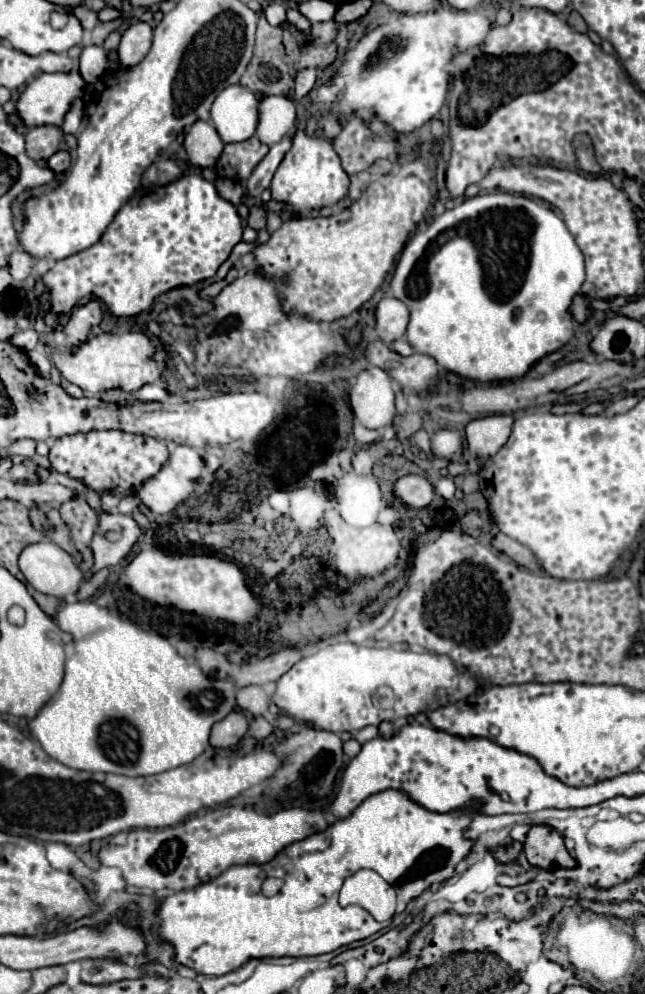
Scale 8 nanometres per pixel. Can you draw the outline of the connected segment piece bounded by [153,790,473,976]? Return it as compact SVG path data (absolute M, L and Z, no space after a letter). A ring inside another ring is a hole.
M385 790L369 796L351 816L333 822L327 830L315 832L301 842L289 844L283 848L271 862L267 864L245 864L231 866L217 878L209 882L201 882L191 890L181 890L169 894L161 900L155 912L155 928L153 934L161 942L169 942L175 950L173 962L185 968L195 970L201 976L223 976L227 972L237 970L249 958L265 958L265 956L317 956L333 952L345 944L363 940L389 924L375 922L373 918L361 918L361 912L351 912L355 908L341 908L337 902L339 888L343 880L361 870L369 868L377 872L383 880L387 880L397 892L397 914L405 910L407 902L417 898L425 888L433 882L443 882L455 874L455 866L469 854L473 842L463 838L465 828L471 822L469 812L449 812L437 814L421 808L411 802L407 794L399 790ZM277 876L283 878L285 884L275 894L275 898L265 898L261 894L261 884L265 878Z

